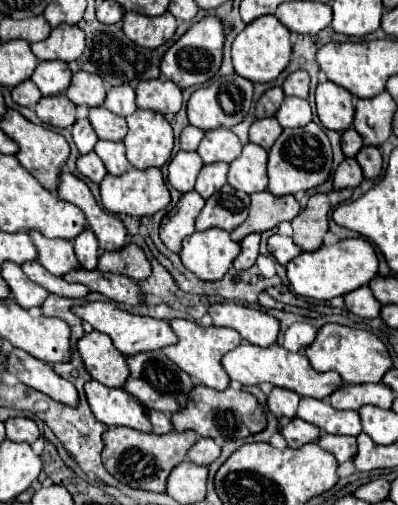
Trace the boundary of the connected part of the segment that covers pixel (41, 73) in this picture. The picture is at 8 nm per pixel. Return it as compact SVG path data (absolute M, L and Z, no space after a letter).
M61 60L41 62L35 68L31 80L37 84L43 96L55 96L55 94L63 94L65 88L71 84L71 70Z

